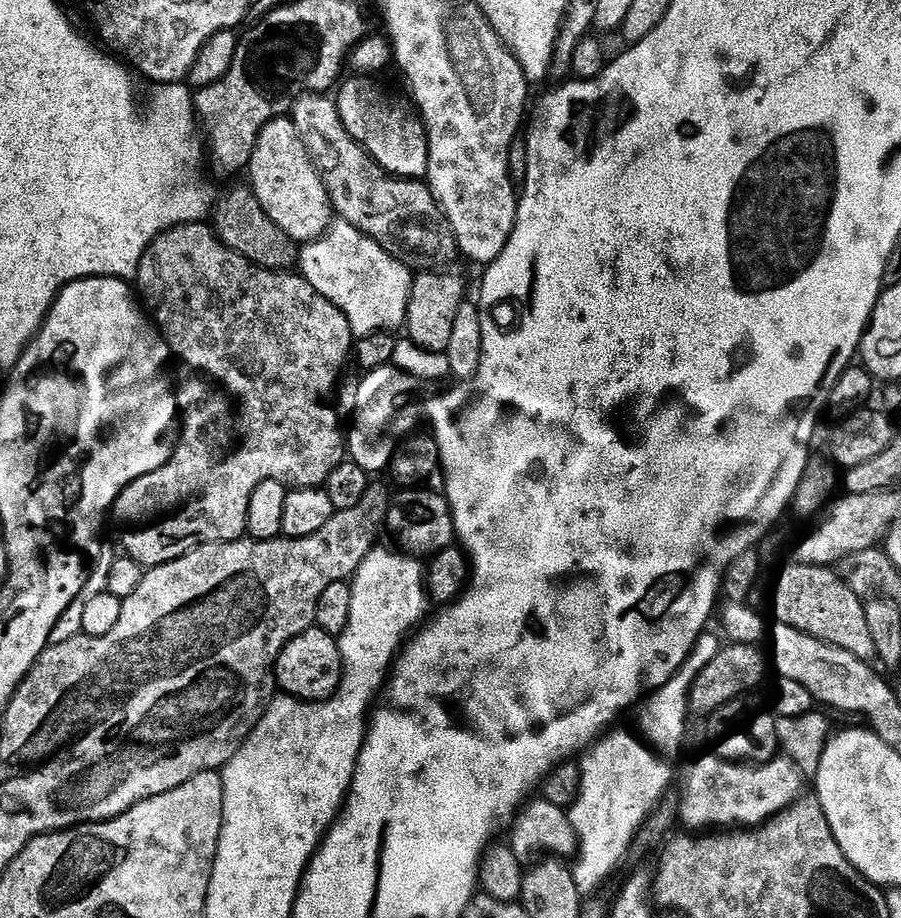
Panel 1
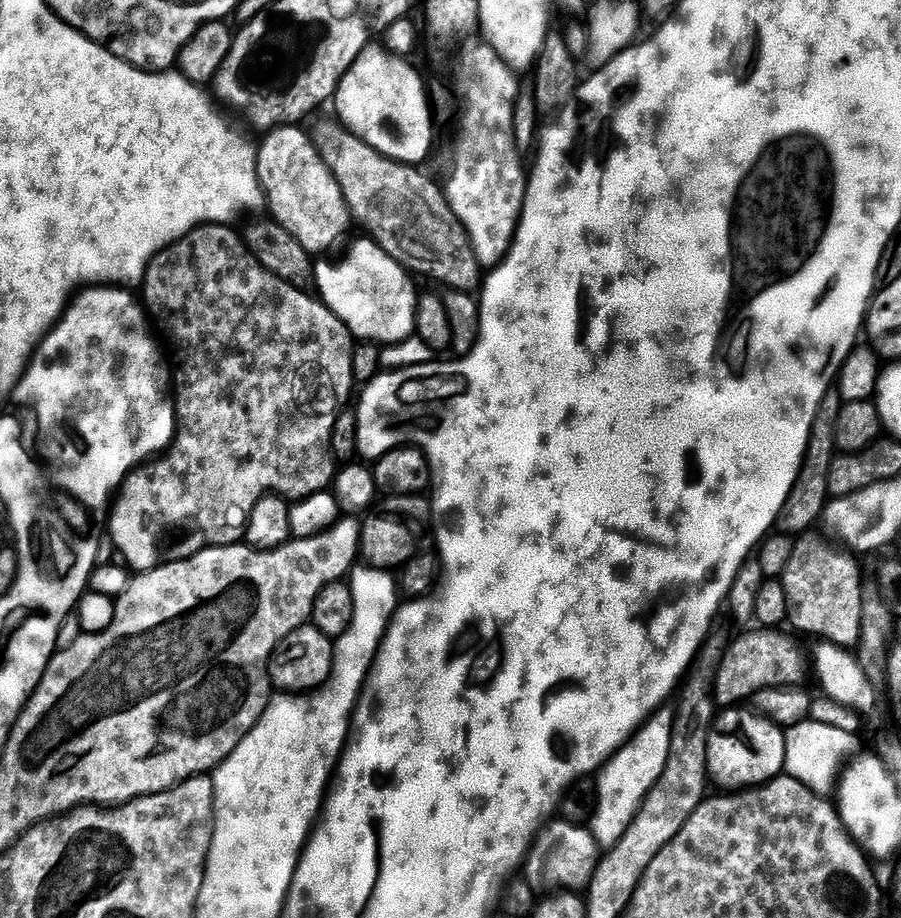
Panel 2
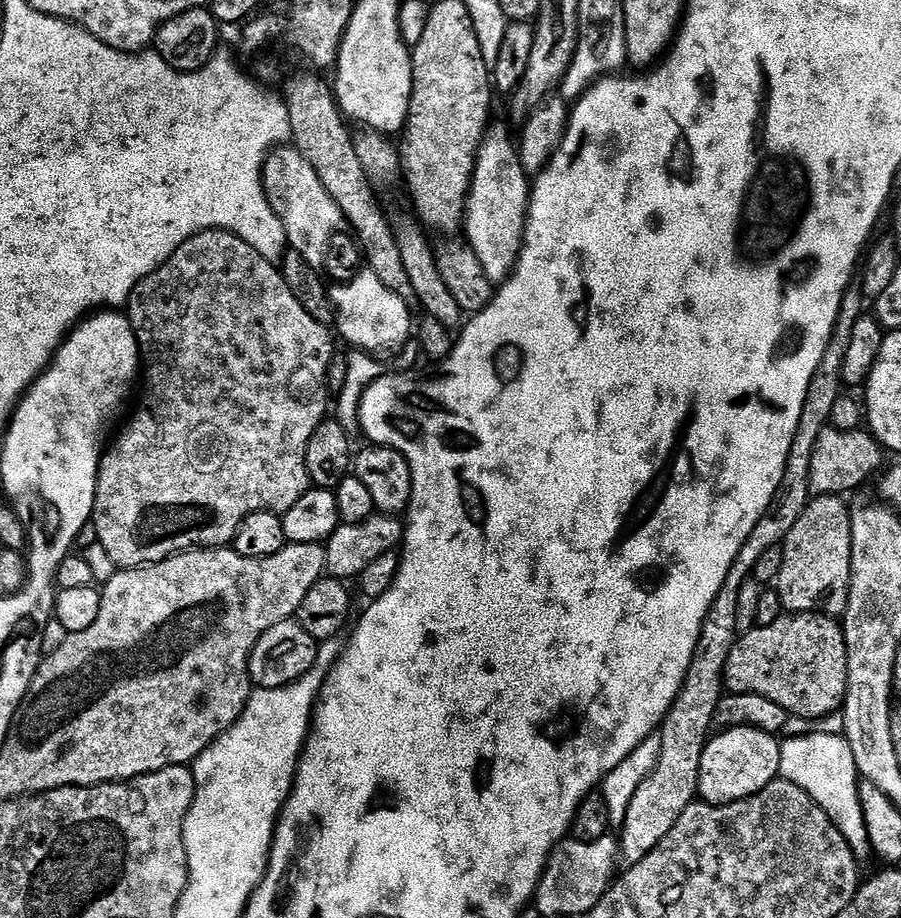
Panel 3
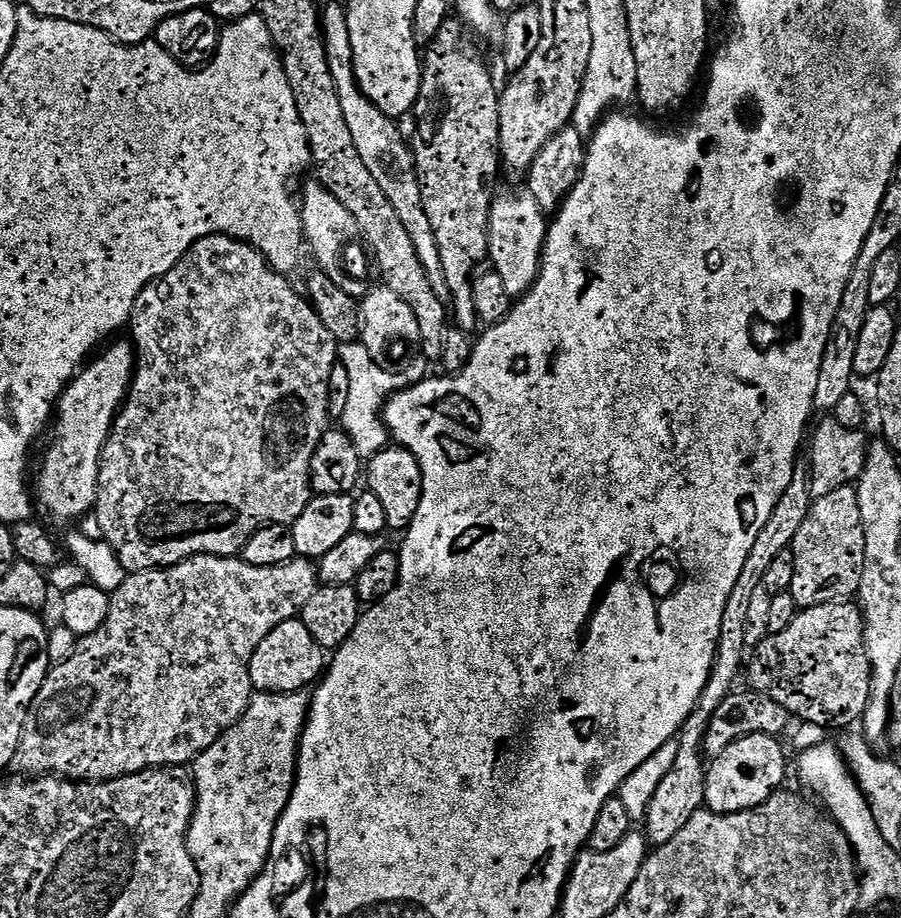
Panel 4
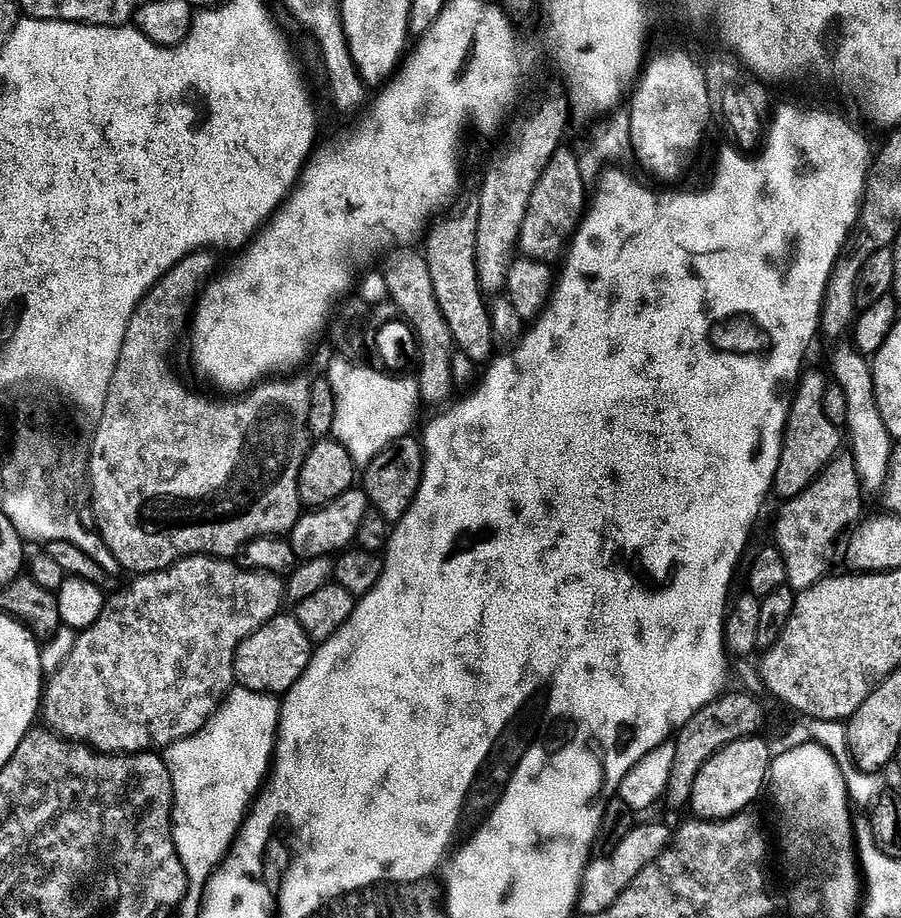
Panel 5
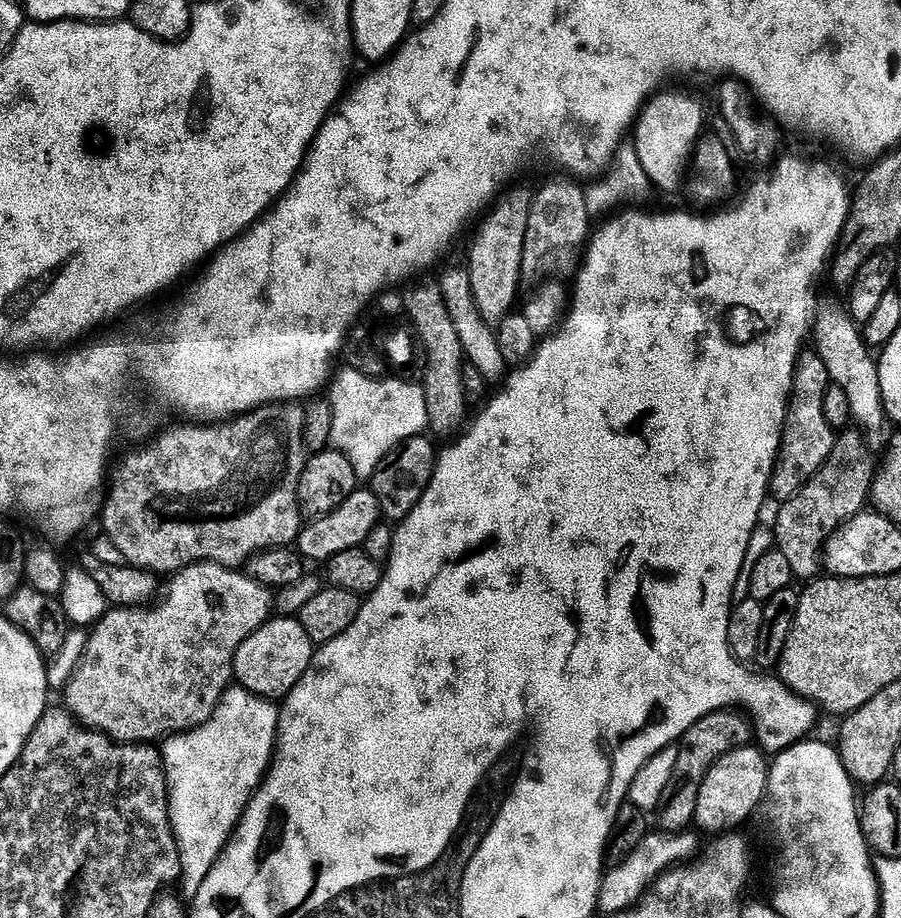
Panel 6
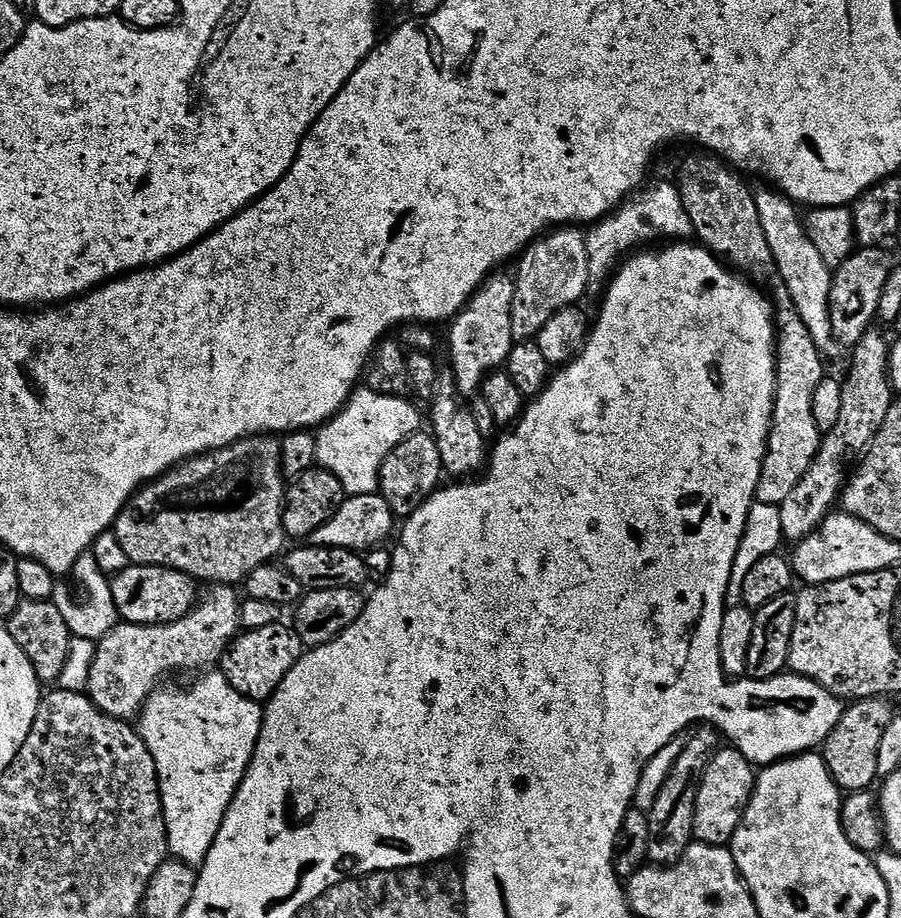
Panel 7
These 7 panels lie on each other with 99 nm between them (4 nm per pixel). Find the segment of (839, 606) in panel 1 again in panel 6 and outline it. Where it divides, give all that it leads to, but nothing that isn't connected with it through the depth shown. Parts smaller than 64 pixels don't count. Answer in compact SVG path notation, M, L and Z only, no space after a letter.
M844 430L836 436L832 453L821 468L803 481L800 491L787 497L776 516L774 544L792 567L793 577L811 581L817 575L818 563L825 540L845 521L865 511L870 500L873 473L868 472L868 448L853 430Z

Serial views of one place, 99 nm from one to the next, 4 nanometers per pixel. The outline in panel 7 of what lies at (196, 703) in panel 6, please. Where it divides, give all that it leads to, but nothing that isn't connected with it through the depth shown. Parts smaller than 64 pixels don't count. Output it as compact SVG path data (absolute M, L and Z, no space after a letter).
M218 584L207 589L209 592L199 597L196 602L195 608L192 609L191 612L187 612L183 618L183 620L175 620L174 622L170 622L169 624L126 624L123 622L117 623L116 627L110 630L110 634L106 634L103 638L97 643L96 646L96 657L94 658L94 662L92 663L92 669L90 670L90 678L88 679L88 686L86 689L87 695L94 701L96 705L98 705L107 716L112 716L116 720L123 720L125 722L131 721L133 718L139 717L144 703L147 702L149 696L152 695L153 692L157 691L160 679L163 678L164 672L168 672L171 668L188 668L191 664L208 664L204 666L212 666L212 664L221 659L224 653L227 652L229 644L232 643L233 640L236 639L238 635L238 629L241 627L240 625L240 605L242 603L241 597L236 597L237 589L235 587L226 585L226 584Z

